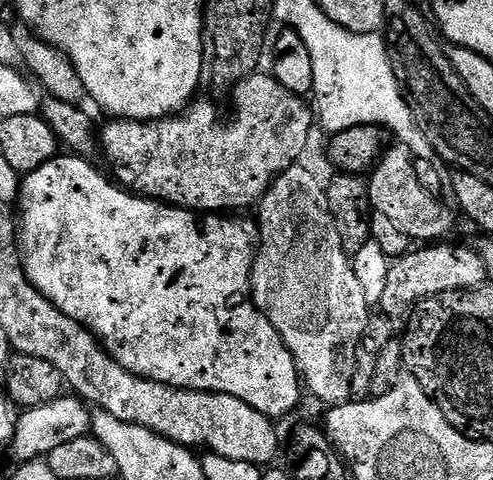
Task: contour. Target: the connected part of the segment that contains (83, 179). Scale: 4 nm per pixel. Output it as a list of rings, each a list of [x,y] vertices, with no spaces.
[[[62,153],[49,159],[44,166],[25,176],[20,183],[20,254],[22,267],[30,278],[30,284],[52,305],[56,305],[65,315],[87,327],[125,371],[150,379],[153,383],[163,383],[169,387],[185,387],[188,391],[211,391],[224,393],[252,405],[270,419],[281,421],[298,407],[304,396],[304,383],[298,373],[298,366],[280,333],[268,321],[268,317],[254,303],[250,289],[250,274],[254,268],[256,244],[260,239],[257,222],[241,223],[238,217],[223,217],[218,213],[198,214],[184,207],[175,207],[165,201],[143,197],[123,189],[117,182],[105,179],[90,164],[89,158],[73,153]]]

